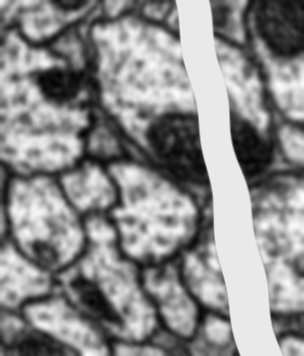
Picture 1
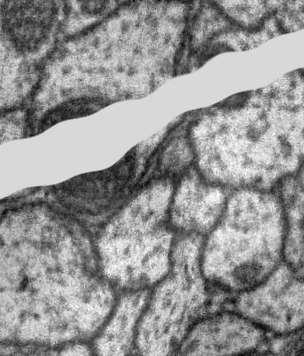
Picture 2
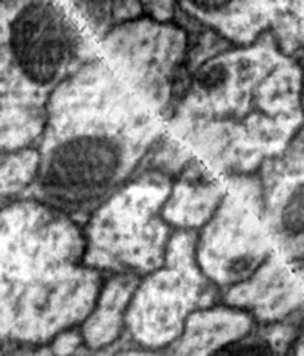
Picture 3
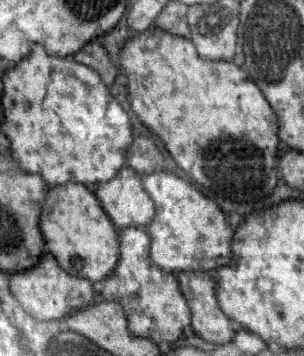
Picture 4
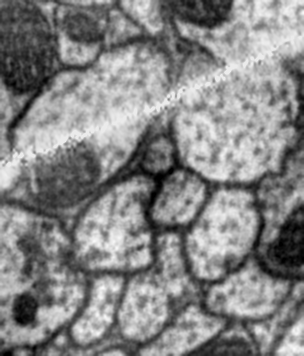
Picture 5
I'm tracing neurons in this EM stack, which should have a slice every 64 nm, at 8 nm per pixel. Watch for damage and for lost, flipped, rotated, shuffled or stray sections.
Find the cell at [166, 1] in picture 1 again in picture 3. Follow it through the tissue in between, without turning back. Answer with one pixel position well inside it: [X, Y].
[131, 8]

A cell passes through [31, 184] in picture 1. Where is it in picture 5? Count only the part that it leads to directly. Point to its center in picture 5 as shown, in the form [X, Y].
[225, 235]

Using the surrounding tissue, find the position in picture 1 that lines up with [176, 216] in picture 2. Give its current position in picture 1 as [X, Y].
[115, 202]

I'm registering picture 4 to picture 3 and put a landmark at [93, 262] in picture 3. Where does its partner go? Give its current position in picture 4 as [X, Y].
[216, 255]

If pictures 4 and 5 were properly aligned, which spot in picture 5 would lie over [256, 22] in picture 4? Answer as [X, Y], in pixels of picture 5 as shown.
[41, 25]

